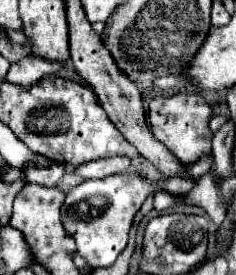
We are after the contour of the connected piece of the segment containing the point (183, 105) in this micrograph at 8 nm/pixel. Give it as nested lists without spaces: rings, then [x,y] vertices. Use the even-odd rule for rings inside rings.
[[[180,92],[174,96],[156,96],[148,106],[148,120],[152,134],[182,162],[192,164],[202,156],[210,156],[212,152],[212,134],[210,120],[212,120],[212,106],[200,94]]]

